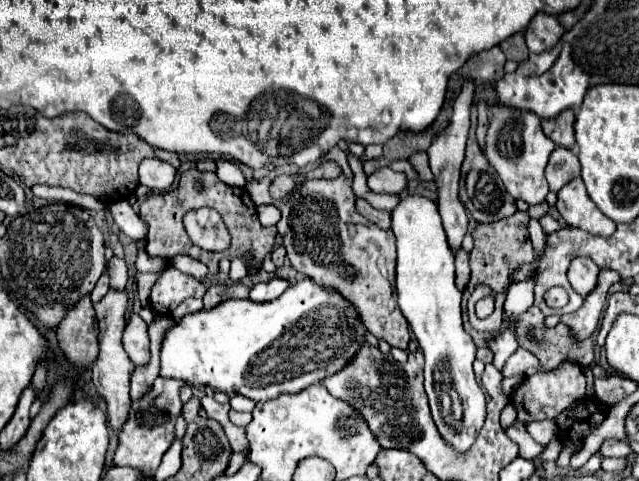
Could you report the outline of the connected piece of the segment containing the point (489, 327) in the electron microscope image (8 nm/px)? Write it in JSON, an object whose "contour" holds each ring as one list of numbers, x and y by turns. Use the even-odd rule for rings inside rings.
{"contour":[[500,292,500,294,496,294,494,298,496,298,496,310,494,310,492,316,488,316,488,318,484,318,484,320,476,318,476,314,474,314,474,304,476,304,480,298,470,298,470,302,468,302,470,324,472,324,478,332,496,332,496,330,502,326,502,304,504,304,504,300,506,300,506,292]]}

